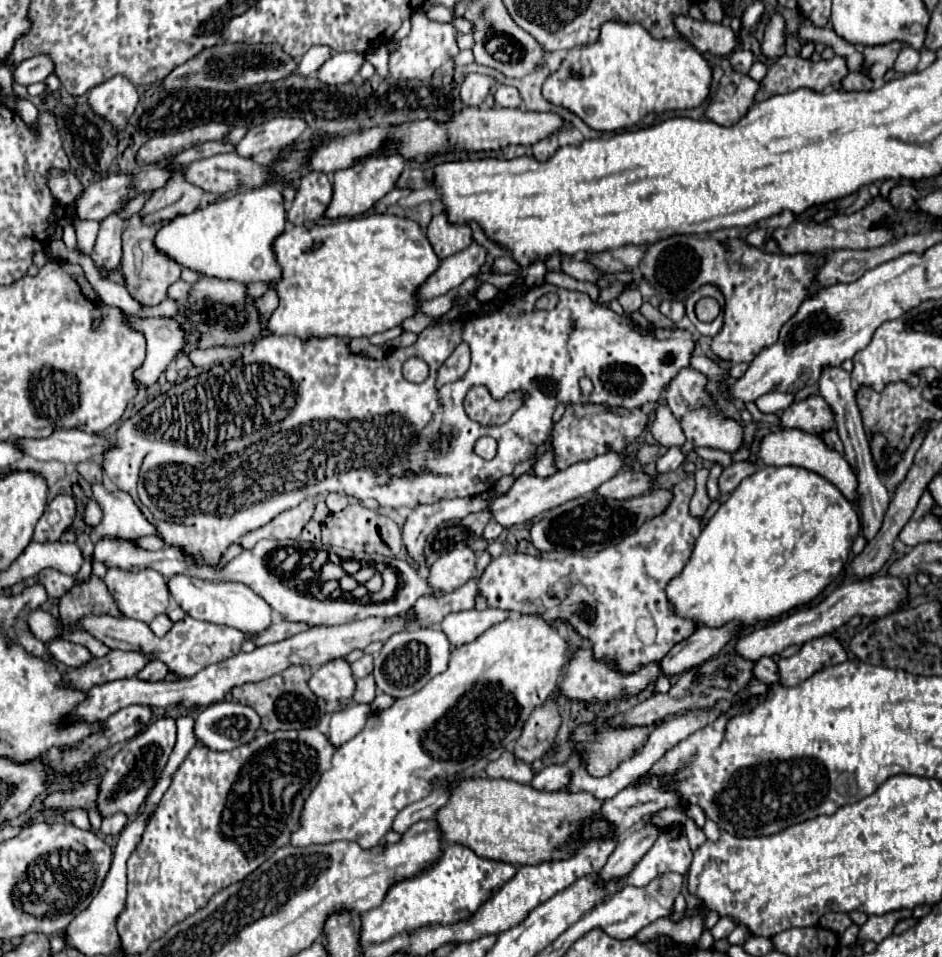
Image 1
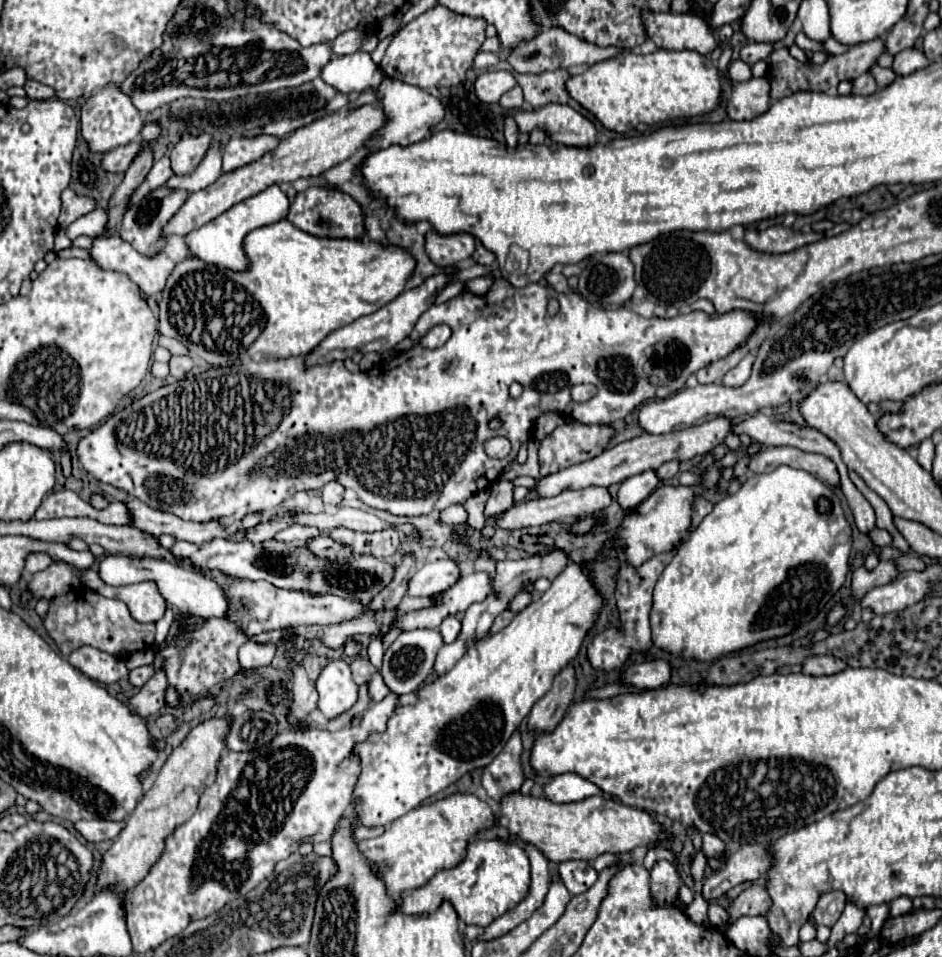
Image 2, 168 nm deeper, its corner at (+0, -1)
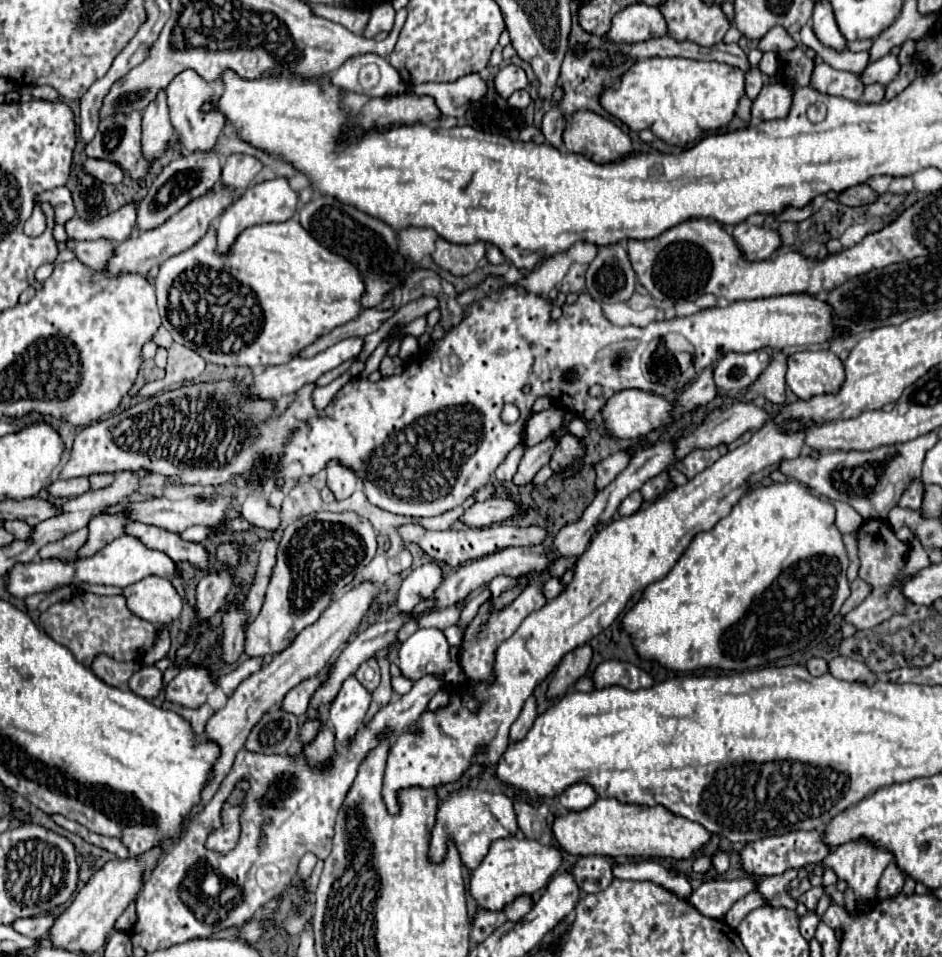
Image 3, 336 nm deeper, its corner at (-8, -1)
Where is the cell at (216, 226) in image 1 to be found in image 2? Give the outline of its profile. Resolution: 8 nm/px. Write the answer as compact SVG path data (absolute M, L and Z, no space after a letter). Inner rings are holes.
M271 185L265 191L233 205L229 211L221 213L217 219L209 221L207 225L199 227L197 231L191 231L185 235L189 253L201 261L205 261L207 265L215 265L219 269L229 269L229 271L247 271L249 269L249 259L245 257L245 237L259 227L277 223L281 219L285 219L289 213L289 199L287 195L277 187Z

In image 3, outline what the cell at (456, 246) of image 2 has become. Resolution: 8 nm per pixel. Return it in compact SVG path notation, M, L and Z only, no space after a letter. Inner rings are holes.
M437 239L437 249L433 253L433 261L449 271L451 275L469 275L475 271L479 259L485 257L485 243L477 241L471 245L455 245L445 239Z

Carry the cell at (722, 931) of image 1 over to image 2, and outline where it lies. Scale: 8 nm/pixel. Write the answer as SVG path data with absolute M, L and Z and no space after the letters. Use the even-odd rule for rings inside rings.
M753 885L749 889L745 889L729 907L727 907L727 913L729 913L729 921L737 921L737 917L743 917L743 915L763 915L771 905L771 899L765 891L765 887L761 885Z

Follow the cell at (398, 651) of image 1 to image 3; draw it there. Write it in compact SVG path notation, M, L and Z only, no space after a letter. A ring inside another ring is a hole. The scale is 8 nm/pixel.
M419 629L399 647L399 667L405 677L417 681L425 675L441 677L445 687L457 687L465 675L449 655L449 643L441 629Z

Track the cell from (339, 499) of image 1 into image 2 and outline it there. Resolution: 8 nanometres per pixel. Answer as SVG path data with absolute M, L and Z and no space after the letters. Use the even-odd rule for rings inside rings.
M333 481L333 483L327 483L323 489L321 489L321 499L327 507L337 507L341 501L343 501L343 487Z

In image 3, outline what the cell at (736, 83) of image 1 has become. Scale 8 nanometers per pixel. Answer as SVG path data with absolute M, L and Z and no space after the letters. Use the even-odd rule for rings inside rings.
M783 83L765 85L759 97L753 101L751 115L755 121L771 121L783 119L791 109L791 91Z

